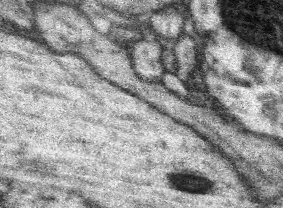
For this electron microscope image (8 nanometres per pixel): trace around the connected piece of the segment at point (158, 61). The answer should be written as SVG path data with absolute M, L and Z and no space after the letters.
M143 38L136 43L132 56L137 72L142 79L163 81L167 72L165 48L160 41L152 41L147 38Z

